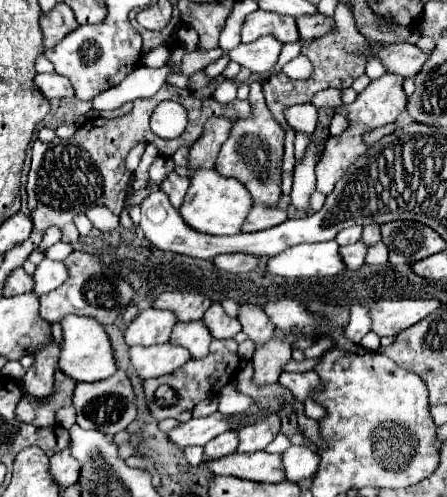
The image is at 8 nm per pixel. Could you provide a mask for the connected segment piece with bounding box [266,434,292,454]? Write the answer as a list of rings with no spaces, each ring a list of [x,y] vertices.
[[[278,434],[276,440],[266,446],[266,450],[268,450],[268,452],[280,452],[280,454],[282,454],[282,452],[286,452],[286,448],[290,448],[290,444],[292,444],[292,442],[290,442],[284,434]]]

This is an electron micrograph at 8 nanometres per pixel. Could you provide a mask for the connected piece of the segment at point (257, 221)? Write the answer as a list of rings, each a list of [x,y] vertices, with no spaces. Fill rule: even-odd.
[[[254,206],[252,212],[248,214],[242,232],[258,232],[258,230],[266,230],[272,226],[278,226],[282,222],[286,222],[288,214],[286,210],[274,206],[274,208],[262,208],[262,206]]]

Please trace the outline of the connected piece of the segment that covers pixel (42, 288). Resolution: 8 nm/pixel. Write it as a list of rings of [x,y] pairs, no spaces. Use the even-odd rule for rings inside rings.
[[[44,258],[36,272],[34,272],[34,292],[38,296],[42,294],[48,294],[52,292],[54,288],[58,288],[60,284],[64,284],[68,278],[68,268],[64,262],[60,260],[50,260],[50,258]]]

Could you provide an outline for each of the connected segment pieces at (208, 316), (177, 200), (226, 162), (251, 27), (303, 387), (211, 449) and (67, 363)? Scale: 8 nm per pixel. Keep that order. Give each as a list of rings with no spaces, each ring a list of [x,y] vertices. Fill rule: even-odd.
[[[214,302],[206,310],[206,314],[204,314],[202,320],[204,320],[204,324],[208,326],[208,330],[212,332],[214,338],[232,338],[234,334],[238,334],[242,330],[238,318],[228,316],[218,302]]]
[[[172,172],[172,174],[162,182],[160,188],[168,194],[172,206],[174,206],[174,208],[180,208],[188,186],[190,186],[190,178],[180,178],[176,172]]]
[[[260,82],[250,84],[250,106],[252,106],[252,114],[246,120],[238,120],[232,128],[230,138],[222,144],[222,150],[216,160],[216,170],[222,176],[238,178],[254,196],[254,202],[260,202],[264,206],[274,206],[280,198],[280,166],[282,166],[284,130],[266,108]]]
[[[256,10],[246,18],[246,22],[242,26],[242,42],[254,42],[260,36],[274,36],[282,44],[300,40],[298,26],[296,26],[294,18],[280,16],[274,12]]]
[[[310,370],[310,372],[284,372],[278,382],[282,386],[286,386],[288,390],[292,390],[292,394],[302,402],[310,396],[310,392],[318,390],[318,374],[314,370]]]
[[[224,432],[220,436],[216,436],[214,440],[210,440],[206,446],[204,446],[204,460],[202,464],[206,464],[208,460],[216,460],[220,456],[226,456],[226,454],[232,454],[238,446],[238,438],[236,438],[236,432]]]
[[[66,316],[62,320],[62,332],[64,332],[64,348],[60,352],[60,360],[58,360],[58,368],[68,374],[70,378],[78,380],[78,382],[96,382],[96,380],[106,380],[110,376],[114,376],[116,362],[114,362],[114,354],[112,354],[112,342],[104,330],[102,324],[98,324],[98,320],[94,320],[92,316]]]

